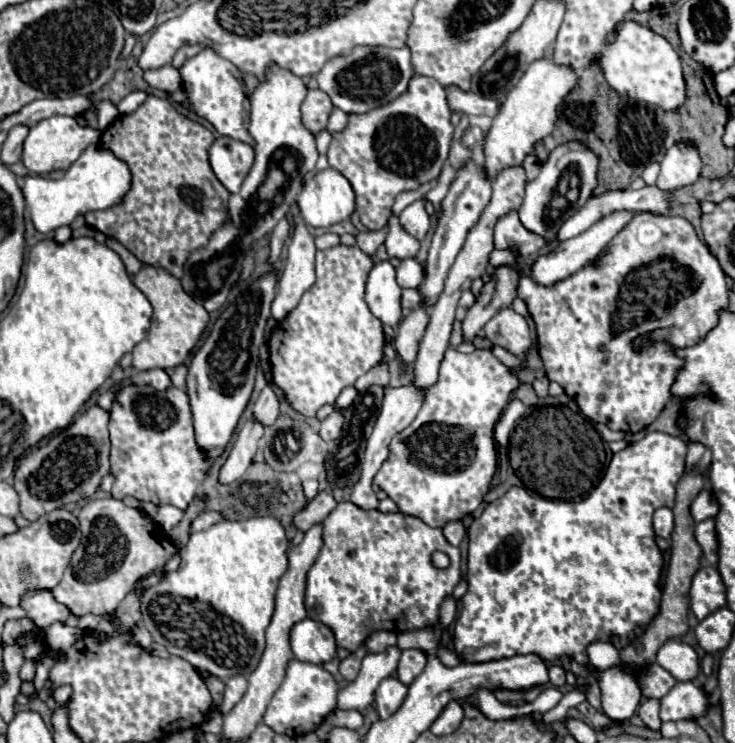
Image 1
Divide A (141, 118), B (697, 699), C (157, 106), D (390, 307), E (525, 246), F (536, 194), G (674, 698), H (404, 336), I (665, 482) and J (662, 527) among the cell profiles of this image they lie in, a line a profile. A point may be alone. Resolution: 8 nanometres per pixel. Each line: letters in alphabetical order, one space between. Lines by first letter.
A C
B G
D
E
F
H
I
J

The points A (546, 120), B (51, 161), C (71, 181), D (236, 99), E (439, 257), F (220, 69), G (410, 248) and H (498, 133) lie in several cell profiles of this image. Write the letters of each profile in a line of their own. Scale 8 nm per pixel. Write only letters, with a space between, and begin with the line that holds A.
A H
B
C
D F
E
G

